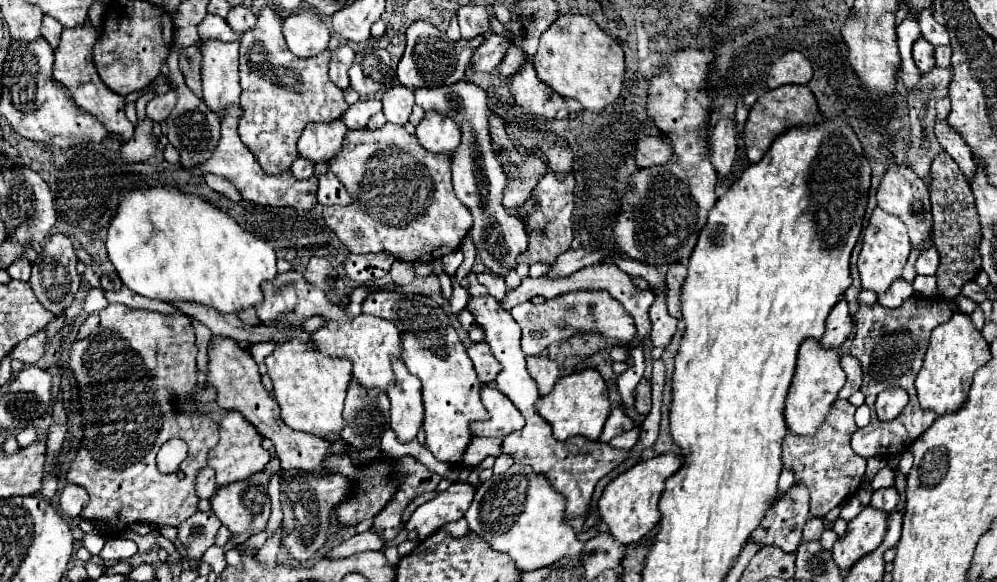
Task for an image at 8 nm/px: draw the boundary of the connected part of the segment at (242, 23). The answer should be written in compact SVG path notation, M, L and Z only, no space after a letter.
M235 6L235 8L231 8L225 20L227 20L227 24L231 26L231 30L233 30L237 36L241 36L243 32L251 30L251 28L257 24L257 18L253 16L253 12L247 10L245 6Z

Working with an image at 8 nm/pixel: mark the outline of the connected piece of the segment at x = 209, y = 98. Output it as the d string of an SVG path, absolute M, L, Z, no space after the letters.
M201 42L203 48L203 102L219 118L225 108L239 104L241 86L237 76L239 42Z

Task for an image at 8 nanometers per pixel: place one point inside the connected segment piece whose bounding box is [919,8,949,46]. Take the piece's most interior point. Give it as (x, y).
(933, 31)

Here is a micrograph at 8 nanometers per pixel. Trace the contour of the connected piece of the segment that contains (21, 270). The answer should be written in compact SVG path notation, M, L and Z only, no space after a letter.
M19 256L19 258L7 268L7 274L9 274L13 280L23 280L23 282L27 282L27 280L29 280L29 274L31 274L31 262L29 262L25 256Z

